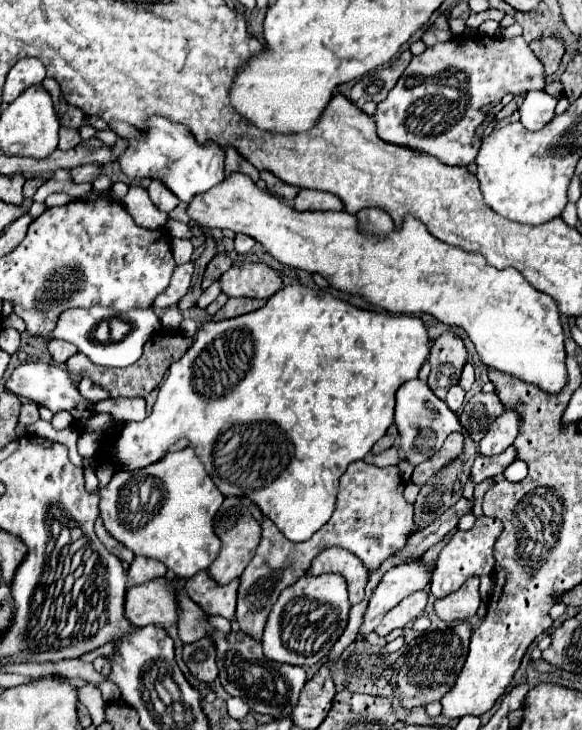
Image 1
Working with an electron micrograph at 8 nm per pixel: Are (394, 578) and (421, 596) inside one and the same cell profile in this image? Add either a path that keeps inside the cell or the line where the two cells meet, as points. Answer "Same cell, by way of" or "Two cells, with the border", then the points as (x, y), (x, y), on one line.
Two cells, with the border (375, 631), (383, 617), (395, 605), (398, 605), (411, 593), (423, 590)

